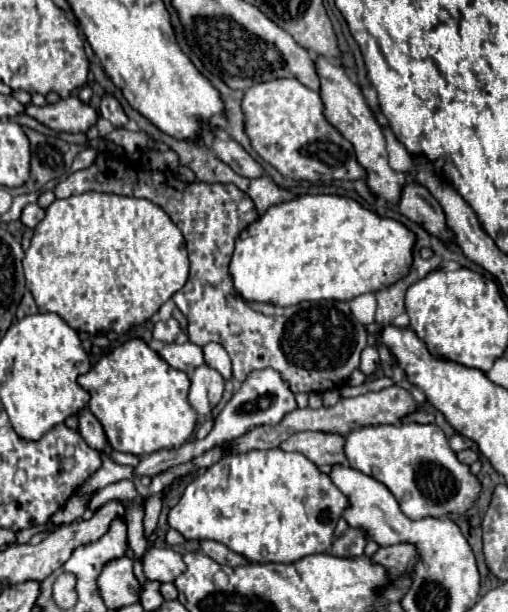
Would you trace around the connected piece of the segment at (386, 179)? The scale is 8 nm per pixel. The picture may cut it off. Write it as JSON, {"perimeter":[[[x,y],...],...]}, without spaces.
{"perimeter":[[[322,55],[314,61],[314,67],[316,67],[316,75],[320,79],[320,91],[318,93],[320,93],[322,103],[324,103],[324,117],[348,141],[352,141],[352,145],[356,149],[358,163],[368,173],[366,183],[372,189],[372,193],[378,195],[378,197],[384,197],[388,203],[398,203],[400,193],[402,193],[402,185],[404,185],[404,175],[396,173],[394,169],[390,169],[390,165],[388,165],[388,151],[386,151],[386,139],[384,139],[382,127],[374,119],[374,115],[372,115],[372,111],[370,111],[370,107],[368,107],[360,87],[348,77],[348,73],[344,71],[342,65],[330,63]]]}

